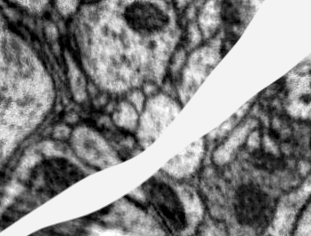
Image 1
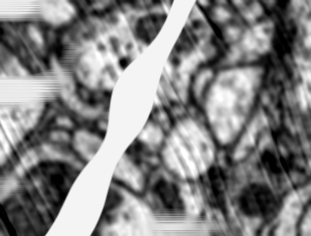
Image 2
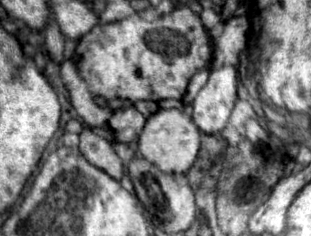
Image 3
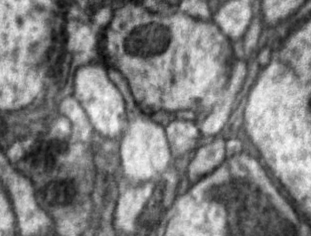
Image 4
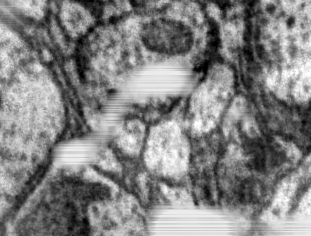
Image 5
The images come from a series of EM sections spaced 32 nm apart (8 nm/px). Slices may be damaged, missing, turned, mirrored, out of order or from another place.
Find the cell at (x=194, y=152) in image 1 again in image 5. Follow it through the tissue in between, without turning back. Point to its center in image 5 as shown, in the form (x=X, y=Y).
(x=168, y=155)

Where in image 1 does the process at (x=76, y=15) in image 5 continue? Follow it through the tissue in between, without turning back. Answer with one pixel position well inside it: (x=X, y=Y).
(x=65, y=0)

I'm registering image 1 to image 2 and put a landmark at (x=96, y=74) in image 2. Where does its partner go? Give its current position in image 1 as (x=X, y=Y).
(x=103, y=71)

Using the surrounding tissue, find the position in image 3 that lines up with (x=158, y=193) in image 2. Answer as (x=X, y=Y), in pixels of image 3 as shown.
(x=139, y=184)

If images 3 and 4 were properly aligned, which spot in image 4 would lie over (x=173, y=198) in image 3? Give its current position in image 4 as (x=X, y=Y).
(x=139, y=201)

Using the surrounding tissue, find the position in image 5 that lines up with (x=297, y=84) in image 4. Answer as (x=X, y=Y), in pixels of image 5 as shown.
(x=12, y=82)

